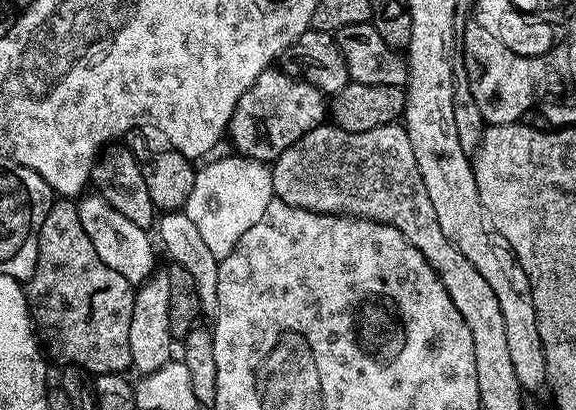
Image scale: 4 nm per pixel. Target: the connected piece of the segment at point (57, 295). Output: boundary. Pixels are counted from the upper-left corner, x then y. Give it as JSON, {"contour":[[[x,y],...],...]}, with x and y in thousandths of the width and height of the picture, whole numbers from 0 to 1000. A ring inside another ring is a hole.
{"contour":[[[97,485],[94,495],[90,495],[85,522],[78,522],[78,541],[71,541],[64,649],[57,659],[52,683],[45,685],[43,710],[47,715],[47,746],[54,756],[57,798],[83,871],[97,868],[111,890],[132,888],[134,895],[141,895],[146,905],[163,912],[165,917],[181,917],[191,907],[214,912],[227,898],[227,866],[224,863],[224,785],[231,785],[231,737],[234,734],[236,705],[222,683],[210,678],[210,668],[203,668],[203,659],[189,659],[189,649],[182,649],[182,639],[175,639],[175,627],[170,624],[168,610],[161,610],[161,590],[155,590],[155,571],[148,571],[148,561],[141,554],[137,510],[122,485]]]}

